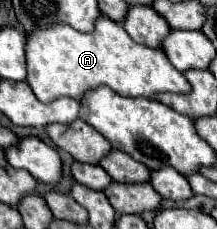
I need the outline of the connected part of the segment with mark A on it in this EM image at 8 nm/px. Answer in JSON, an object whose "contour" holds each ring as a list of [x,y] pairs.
{"contour":[[[103,16],[97,18],[97,28],[89,34],[73,30],[65,26],[65,22],[57,22],[57,26],[51,26],[51,30],[33,30],[33,34],[27,34],[27,50],[25,50],[25,60],[27,60],[27,84],[31,86],[33,94],[41,102],[53,102],[59,96],[69,96],[81,100],[83,94],[89,88],[97,88],[101,84],[109,86],[121,96],[147,96],[153,98],[159,92],[189,92],[191,86],[185,80],[185,76],[165,58],[161,50],[149,48],[145,44],[137,44],[129,38],[125,28],[111,18]]]}

